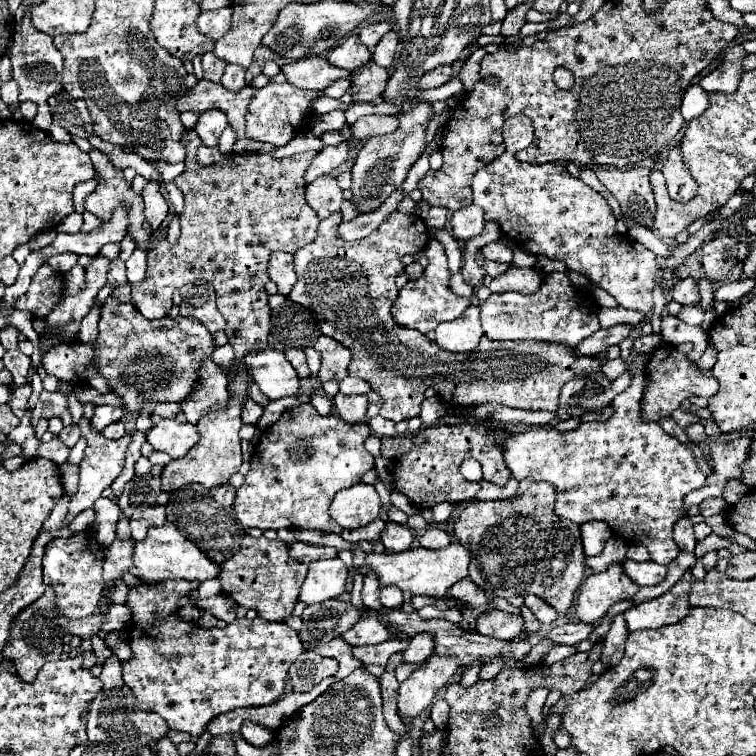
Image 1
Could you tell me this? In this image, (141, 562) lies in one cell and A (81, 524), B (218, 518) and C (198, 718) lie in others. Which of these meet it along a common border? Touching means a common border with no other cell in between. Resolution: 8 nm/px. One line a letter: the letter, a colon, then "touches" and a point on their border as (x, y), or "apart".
A: apart
B: touches (194, 542)
C: touches (170, 579)

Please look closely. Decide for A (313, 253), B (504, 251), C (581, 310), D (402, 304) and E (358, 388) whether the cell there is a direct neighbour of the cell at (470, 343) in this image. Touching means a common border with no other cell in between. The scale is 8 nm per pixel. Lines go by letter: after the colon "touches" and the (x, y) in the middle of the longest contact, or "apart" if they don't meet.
A: touches (457, 352)
B: apart
C: touches (480, 318)
D: touches (454, 318)
E: apart

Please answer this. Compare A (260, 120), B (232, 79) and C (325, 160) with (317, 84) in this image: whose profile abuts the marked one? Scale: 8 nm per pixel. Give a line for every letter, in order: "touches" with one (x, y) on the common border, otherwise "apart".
A: touches (299, 86)
B: apart
C: apart

